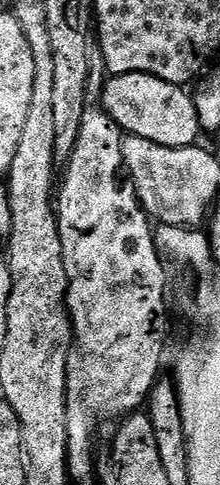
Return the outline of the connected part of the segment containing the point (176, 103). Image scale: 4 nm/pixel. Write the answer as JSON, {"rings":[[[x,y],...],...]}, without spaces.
{"rings":[[[125,73],[119,77],[111,76],[107,80],[106,86],[102,89],[100,98],[101,108],[106,110],[106,114],[119,125],[123,134],[140,136],[143,139],[150,139],[154,143],[162,144],[170,148],[187,148],[195,144],[202,133],[199,123],[199,116],[196,115],[196,107],[193,96],[187,92],[183,86],[173,85],[156,75],[147,73]]]}

